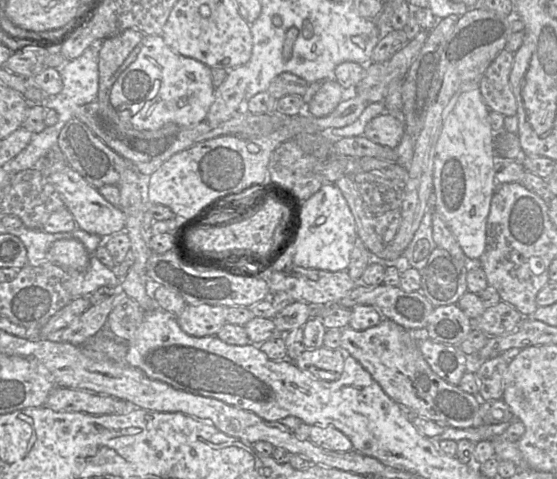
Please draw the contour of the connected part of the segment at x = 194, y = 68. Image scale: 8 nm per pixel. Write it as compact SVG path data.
M144 35L136 59L113 84L109 101L119 118L136 130L157 130L166 124L196 125L205 120L214 101L211 68L173 51L161 35Z

